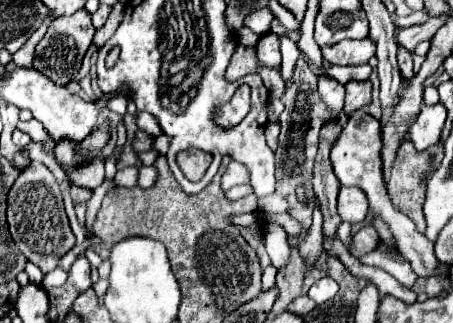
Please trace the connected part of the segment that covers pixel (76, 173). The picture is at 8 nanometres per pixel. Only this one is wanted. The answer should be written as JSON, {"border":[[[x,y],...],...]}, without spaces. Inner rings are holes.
{"border":[[[94,159],[90,161],[88,165],[82,165],[78,169],[74,169],[70,173],[74,185],[80,185],[80,187],[90,187],[90,189],[96,189],[104,183],[104,169],[102,169],[104,161],[102,159]]]}

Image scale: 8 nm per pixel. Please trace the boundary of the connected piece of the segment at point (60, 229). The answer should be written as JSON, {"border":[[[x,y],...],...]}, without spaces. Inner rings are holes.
{"border":[[[32,161],[12,185],[8,195],[8,225],[18,249],[26,255],[28,261],[38,265],[42,273],[56,269],[60,257],[76,245],[68,217],[64,213],[60,187],[50,169],[40,161]]]}

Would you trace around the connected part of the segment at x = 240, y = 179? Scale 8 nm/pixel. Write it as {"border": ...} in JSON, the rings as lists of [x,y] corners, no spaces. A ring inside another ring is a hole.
{"border":[[[232,161],[226,169],[226,173],[222,175],[222,189],[228,191],[230,187],[236,187],[236,185],[242,185],[242,183],[250,183],[248,169],[242,163]]]}

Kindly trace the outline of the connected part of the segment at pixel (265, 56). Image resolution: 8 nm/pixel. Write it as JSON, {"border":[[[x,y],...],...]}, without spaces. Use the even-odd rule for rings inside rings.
{"border":[[[272,31],[264,33],[256,45],[256,59],[262,67],[280,69],[282,53],[280,53],[280,39]]]}

